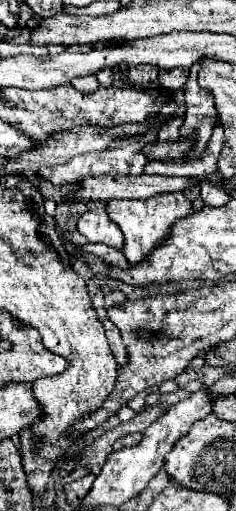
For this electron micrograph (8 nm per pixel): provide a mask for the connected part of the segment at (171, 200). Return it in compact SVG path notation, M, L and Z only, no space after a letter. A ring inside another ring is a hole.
M178 191L178 193L162 193L158 197L148 199L110 199L106 203L106 211L110 221L114 221L126 237L122 253L126 255L128 263L136 263L142 261L160 243L160 239L164 241L176 219L188 217L192 213L192 201L188 201L184 193Z

